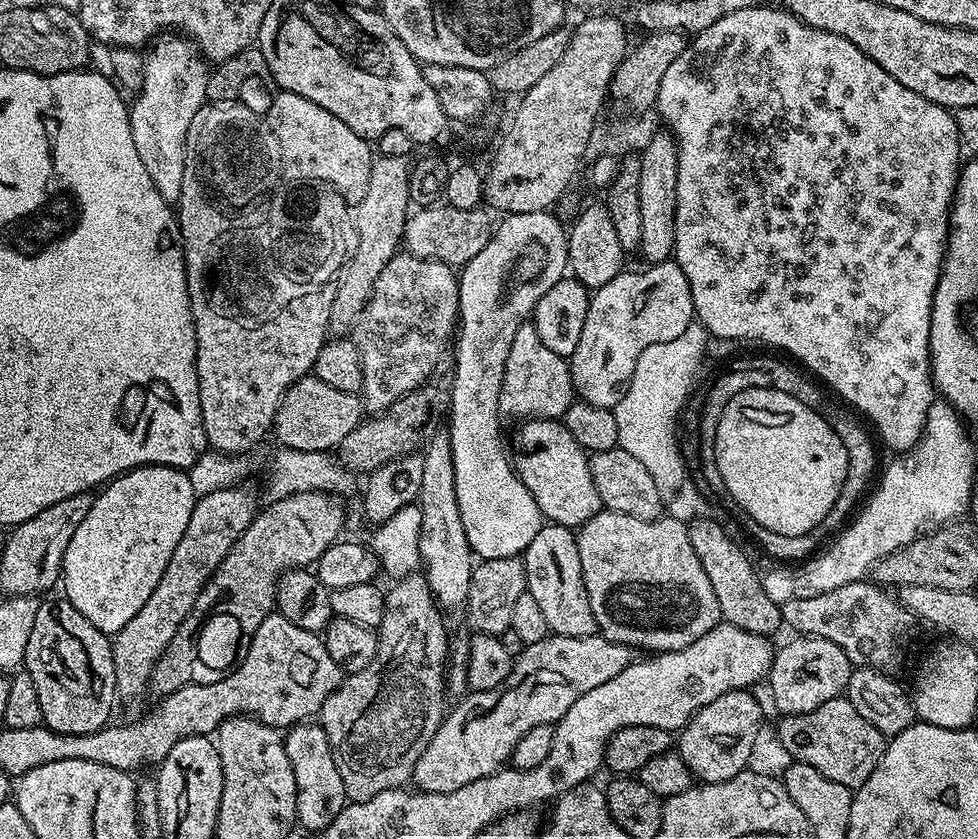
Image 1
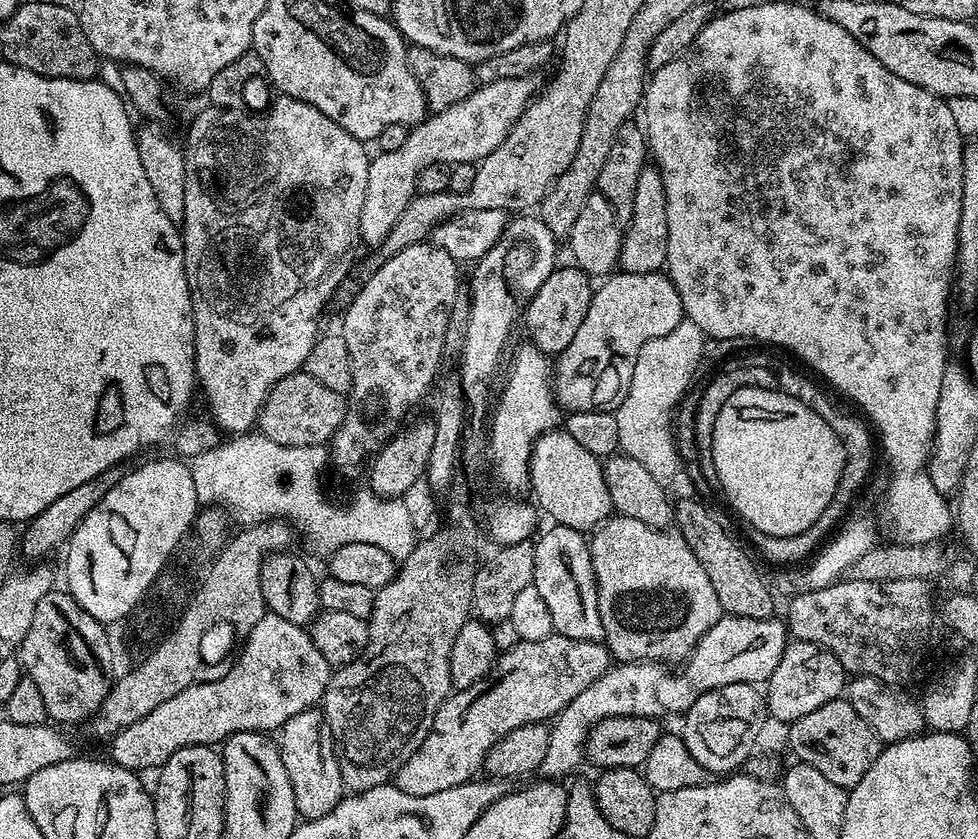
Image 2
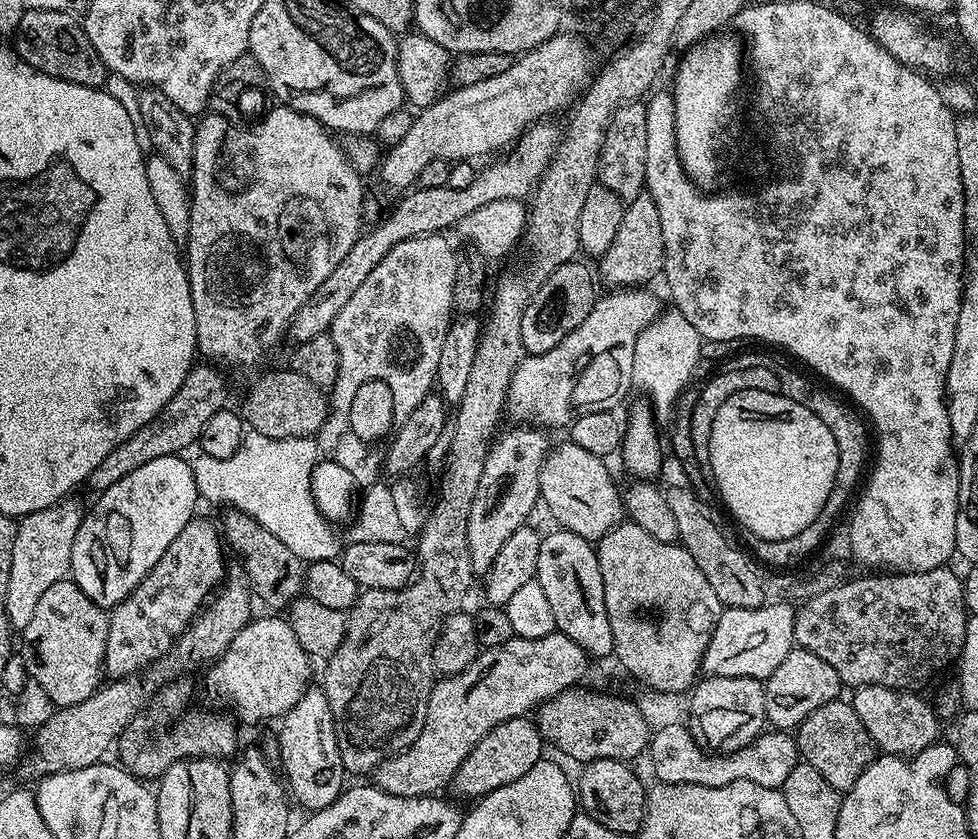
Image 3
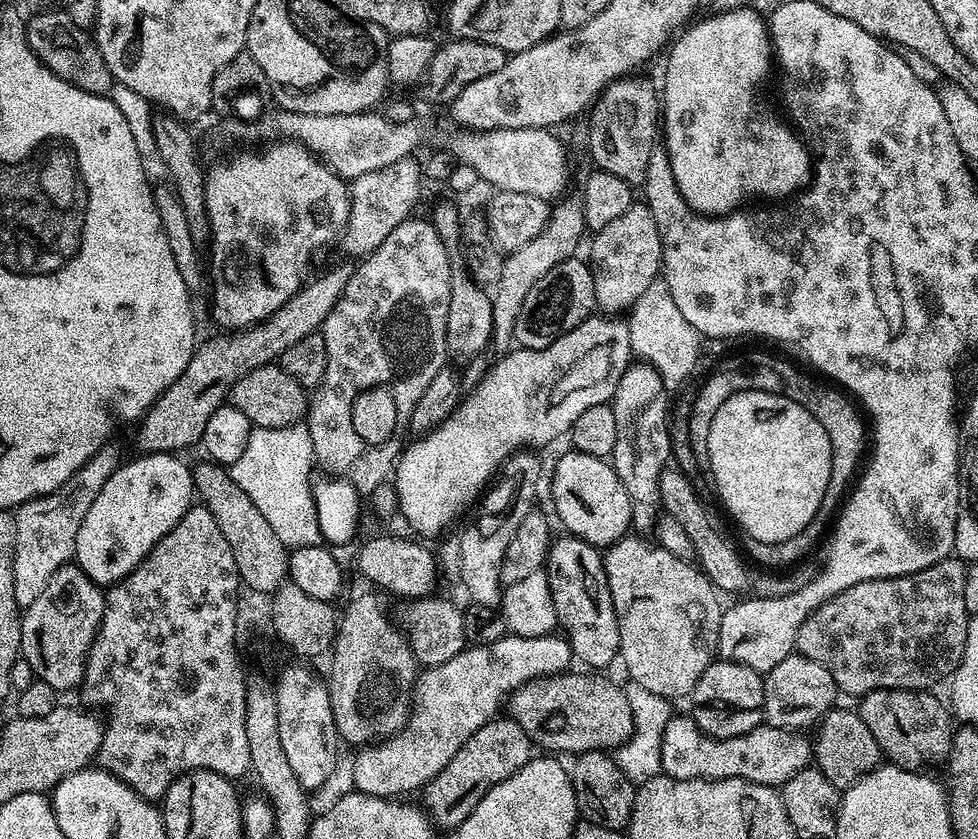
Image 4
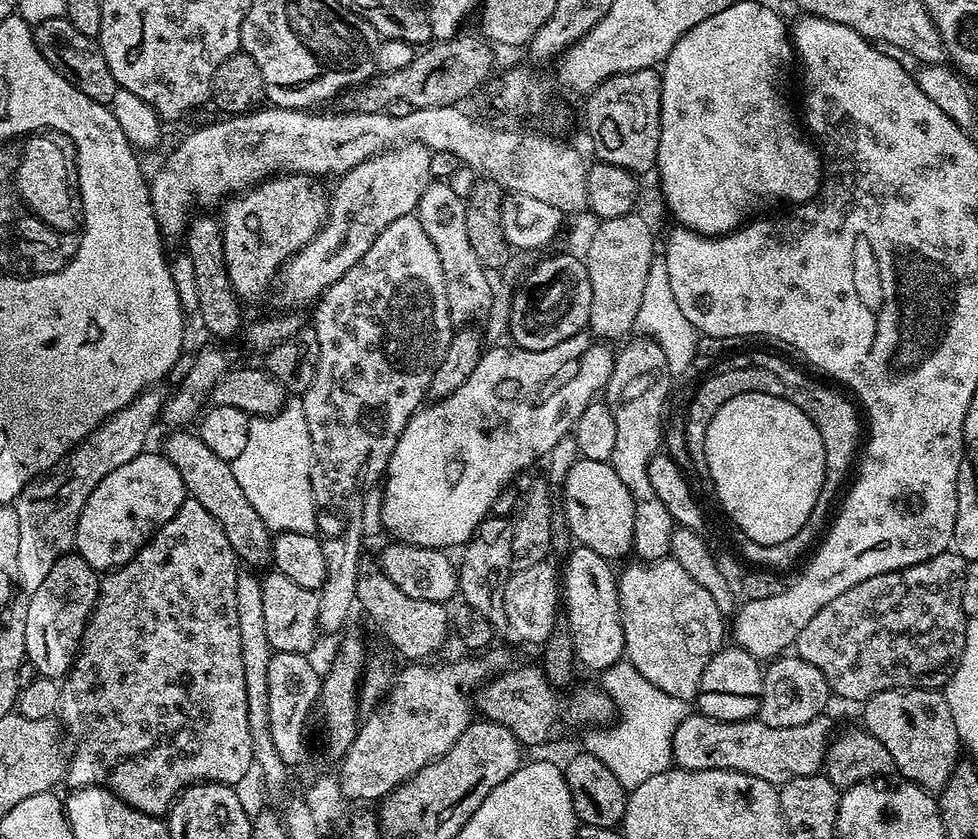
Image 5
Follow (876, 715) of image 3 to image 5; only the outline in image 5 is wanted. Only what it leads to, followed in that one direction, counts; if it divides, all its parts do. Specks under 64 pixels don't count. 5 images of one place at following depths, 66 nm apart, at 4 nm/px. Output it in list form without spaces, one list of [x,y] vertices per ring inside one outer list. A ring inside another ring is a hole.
[[[895,688],[882,690],[869,700],[863,701],[863,727],[868,729],[886,750],[890,750],[890,758],[897,773],[901,772],[903,779],[909,784],[917,784],[933,794],[939,794],[950,782],[950,774],[954,774],[956,765],[962,756],[962,745],[958,726],[954,726],[954,717],[950,714],[950,706],[946,702],[943,691],[930,688]]]

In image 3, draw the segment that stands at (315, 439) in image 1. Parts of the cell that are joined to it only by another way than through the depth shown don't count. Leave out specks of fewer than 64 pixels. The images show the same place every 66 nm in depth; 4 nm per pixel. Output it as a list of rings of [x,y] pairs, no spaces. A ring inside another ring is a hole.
[[[291,370],[268,372],[244,396],[243,423],[266,438],[284,440],[315,437],[326,422],[330,400],[325,389]]]

